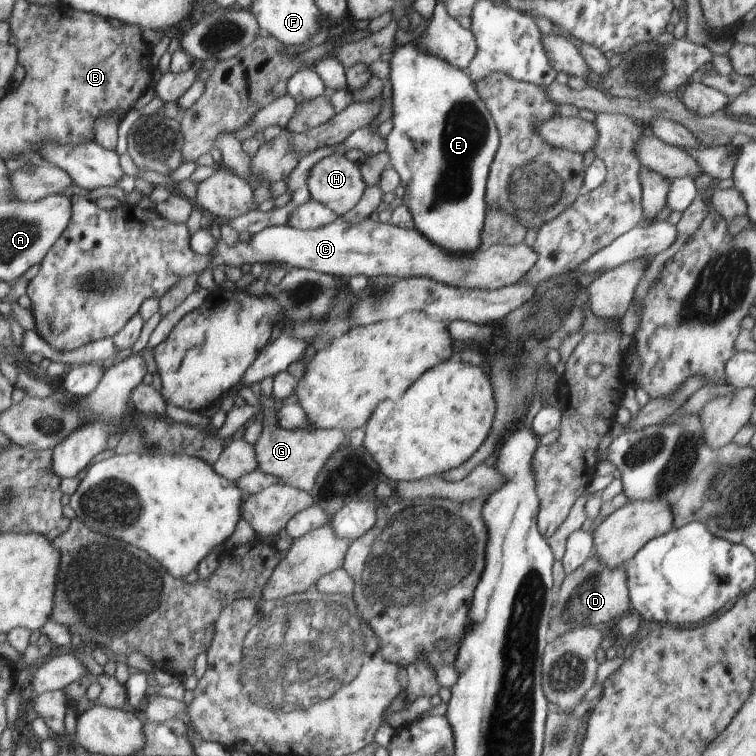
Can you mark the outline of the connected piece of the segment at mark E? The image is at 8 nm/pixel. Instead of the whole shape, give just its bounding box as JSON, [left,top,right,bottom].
[386,40,499,254]

